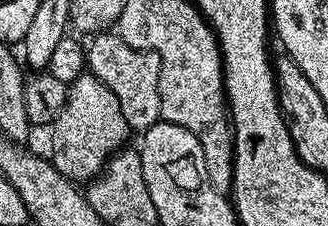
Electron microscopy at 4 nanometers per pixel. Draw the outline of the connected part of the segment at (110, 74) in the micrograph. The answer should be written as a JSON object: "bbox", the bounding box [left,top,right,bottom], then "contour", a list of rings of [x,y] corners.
{"bbox":[87,31,161,131],"contour":[[[101,31],[87,45],[87,69],[99,78],[119,99],[123,119],[127,119],[130,130],[144,131],[161,120],[161,96],[159,95],[159,71],[161,60],[157,53],[147,49],[136,49],[128,45],[113,31]]]}

